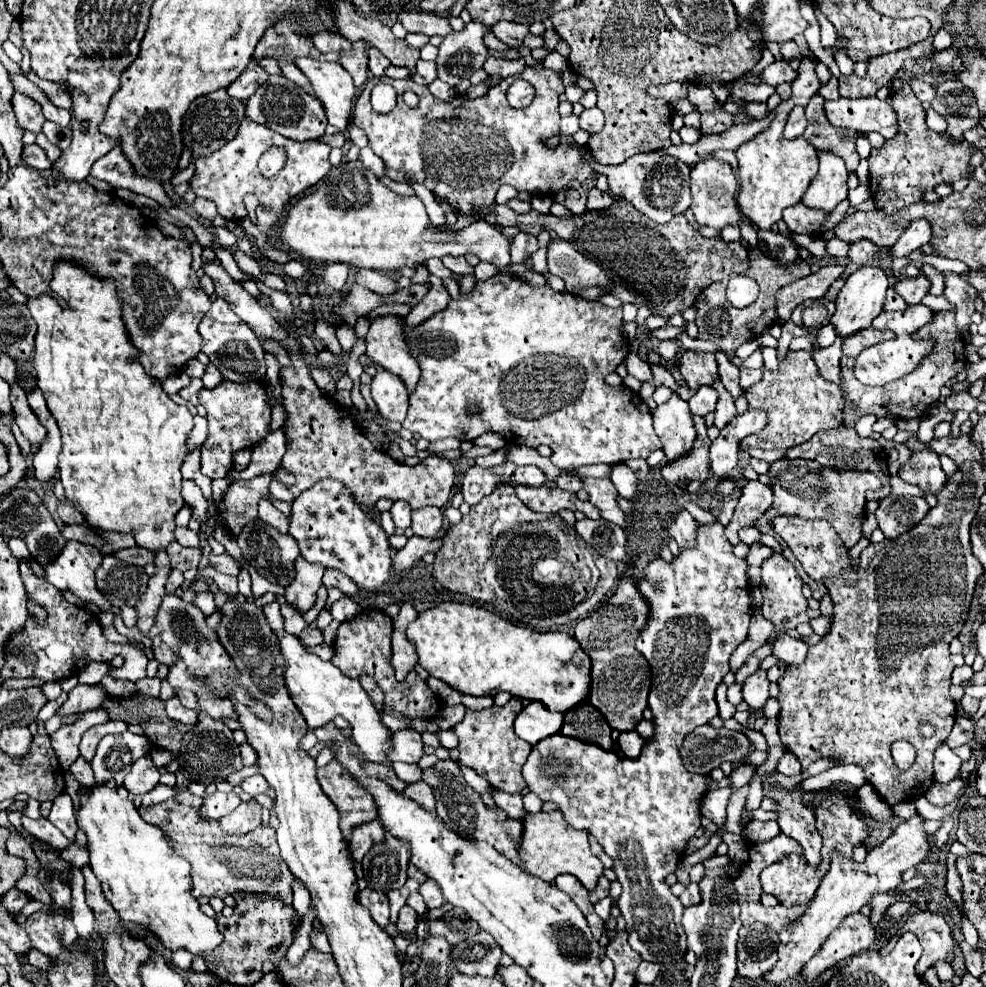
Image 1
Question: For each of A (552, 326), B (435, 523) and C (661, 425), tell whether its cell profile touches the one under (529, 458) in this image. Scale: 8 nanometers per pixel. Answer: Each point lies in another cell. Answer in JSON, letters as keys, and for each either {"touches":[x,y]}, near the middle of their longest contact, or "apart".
{"A":{"touches":[556,466]},"B":"apart","C":"apart"}

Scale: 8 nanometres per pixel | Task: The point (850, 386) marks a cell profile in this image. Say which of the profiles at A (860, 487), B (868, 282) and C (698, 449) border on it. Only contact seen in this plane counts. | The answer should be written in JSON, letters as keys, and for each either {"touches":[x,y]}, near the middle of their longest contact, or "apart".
{"A":"apart","B":{"touches":[855,331]},"C":"apart"}

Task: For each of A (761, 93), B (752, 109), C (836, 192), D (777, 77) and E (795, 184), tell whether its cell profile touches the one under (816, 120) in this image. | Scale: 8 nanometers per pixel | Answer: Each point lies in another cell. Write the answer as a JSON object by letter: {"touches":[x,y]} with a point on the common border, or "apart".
{"A":"apart","B":"apart","C":{"touches":[837,156]},"D":"apart","E":{"touches":[809,142]}}

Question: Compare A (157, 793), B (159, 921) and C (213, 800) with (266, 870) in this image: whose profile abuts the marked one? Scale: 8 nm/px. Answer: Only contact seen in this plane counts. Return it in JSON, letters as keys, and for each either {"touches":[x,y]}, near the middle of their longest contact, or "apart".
{"A":{"touches":[160,802]},"B":{"touches":[173,848]},"C":{"touches":[200,816]}}

